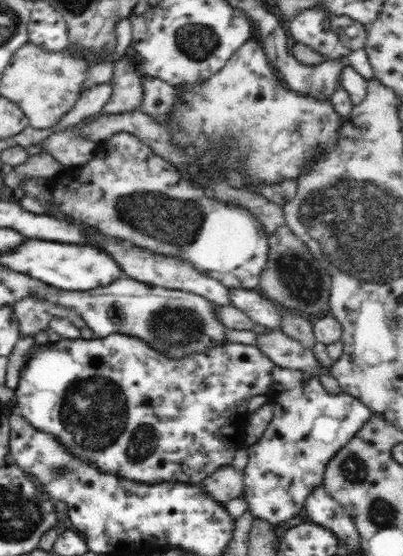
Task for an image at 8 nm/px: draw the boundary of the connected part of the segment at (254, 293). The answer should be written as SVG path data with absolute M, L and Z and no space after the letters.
M229 288L230 304L254 320L256 324L279 331L281 313L272 301L267 299L258 289Z

